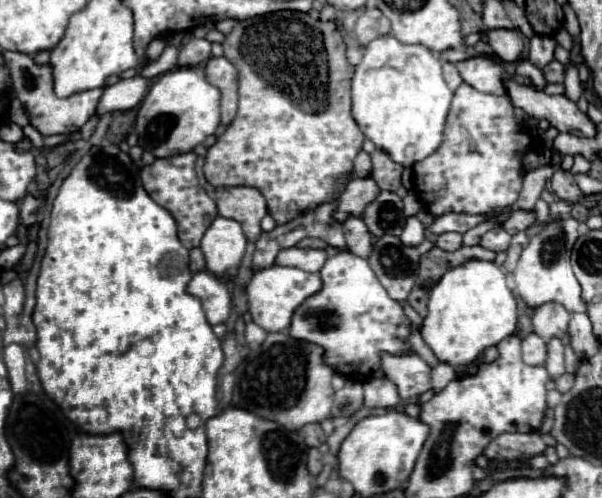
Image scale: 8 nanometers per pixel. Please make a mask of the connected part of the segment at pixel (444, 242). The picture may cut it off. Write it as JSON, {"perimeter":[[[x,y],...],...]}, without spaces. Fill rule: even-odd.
{"perimeter":[[[444,232],[444,234],[438,236],[436,246],[446,250],[446,252],[454,252],[454,250],[458,250],[462,246],[462,234],[458,234],[458,232]]]}

